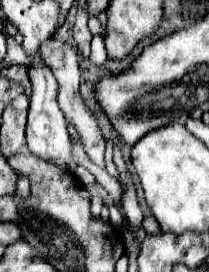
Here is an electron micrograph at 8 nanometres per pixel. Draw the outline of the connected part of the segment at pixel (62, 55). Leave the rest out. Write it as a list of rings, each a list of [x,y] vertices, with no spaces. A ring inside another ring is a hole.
[[[46,40],[40,44],[40,58],[42,62],[54,72],[56,80],[58,80],[58,104],[60,104],[60,110],[64,112],[64,118],[68,124],[72,124],[82,140],[82,146],[84,146],[84,152],[88,154],[88,158],[98,164],[100,168],[104,168],[104,136],[98,128],[98,122],[94,118],[94,114],[90,112],[90,108],[86,106],[84,98],[78,94],[78,86],[80,86],[80,68],[78,68],[78,50],[74,46],[68,46],[66,42],[60,42],[60,40]]]

